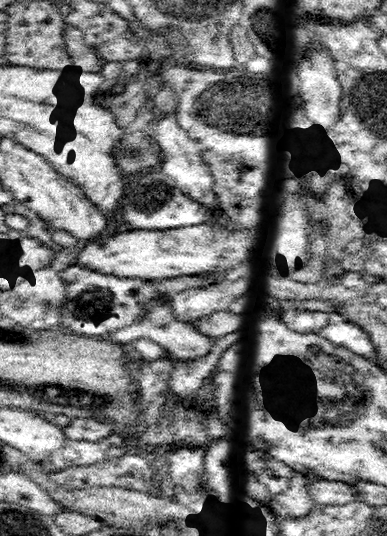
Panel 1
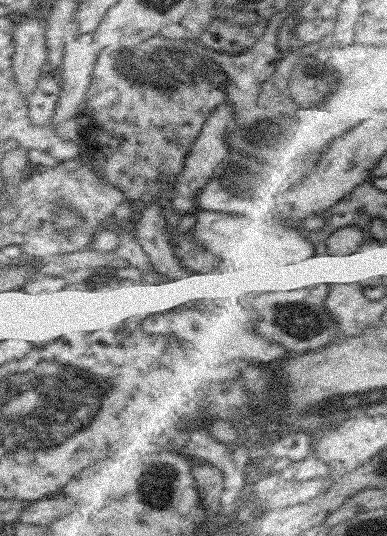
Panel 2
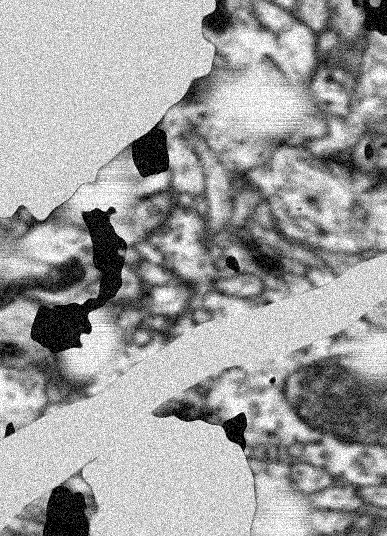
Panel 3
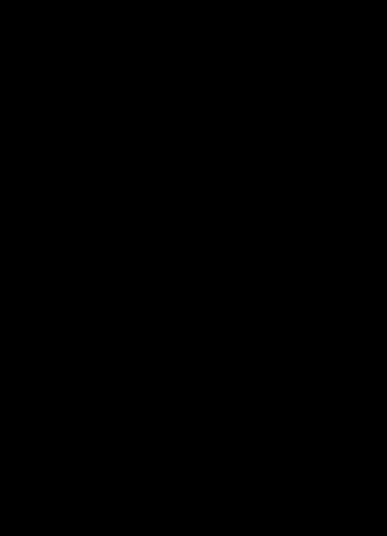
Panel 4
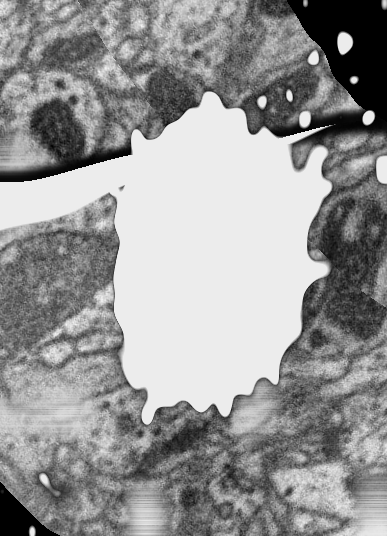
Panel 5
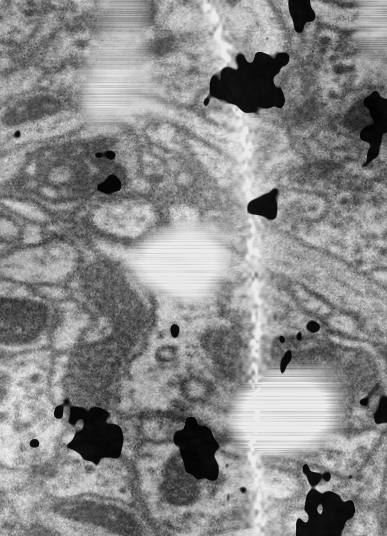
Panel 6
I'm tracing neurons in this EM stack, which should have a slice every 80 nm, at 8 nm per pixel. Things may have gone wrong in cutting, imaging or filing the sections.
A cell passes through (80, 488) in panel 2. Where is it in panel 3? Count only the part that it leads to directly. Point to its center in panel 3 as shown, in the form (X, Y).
(306, 478)

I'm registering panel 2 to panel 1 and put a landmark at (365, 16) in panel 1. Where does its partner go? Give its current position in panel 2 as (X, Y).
(18, 0)

